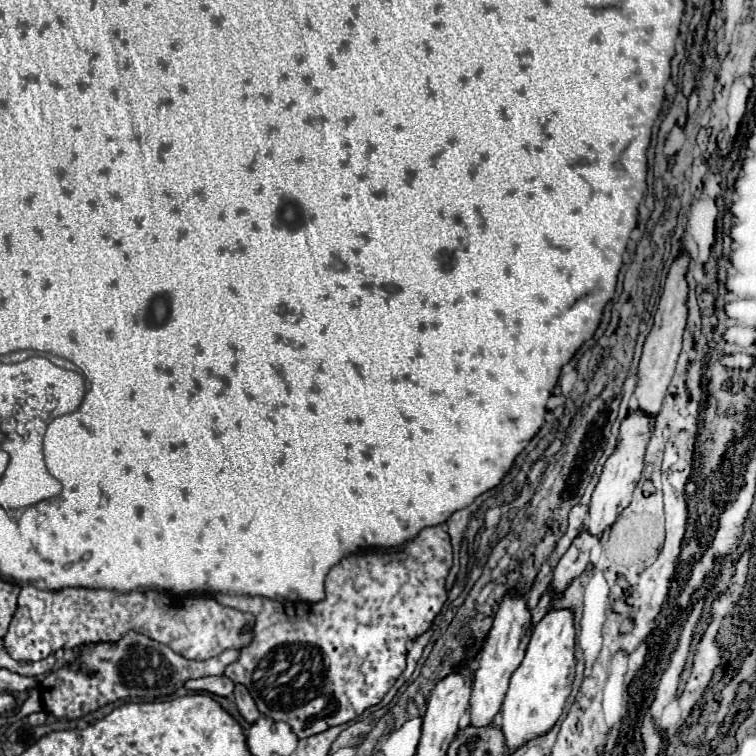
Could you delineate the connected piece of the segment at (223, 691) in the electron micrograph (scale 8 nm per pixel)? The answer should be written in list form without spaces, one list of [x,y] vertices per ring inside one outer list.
[[[203,676],[199,680],[187,680],[185,688],[195,690],[195,692],[213,692],[219,696],[233,694],[233,684],[231,680],[227,680],[227,676]]]

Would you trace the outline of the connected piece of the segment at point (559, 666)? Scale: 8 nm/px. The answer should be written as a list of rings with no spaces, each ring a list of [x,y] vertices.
[[[549,608],[543,620],[535,624],[527,654],[519,668],[513,672],[507,696],[503,700],[501,728],[509,752],[531,738],[545,734],[559,720],[575,680],[575,638],[577,628],[571,608]]]

